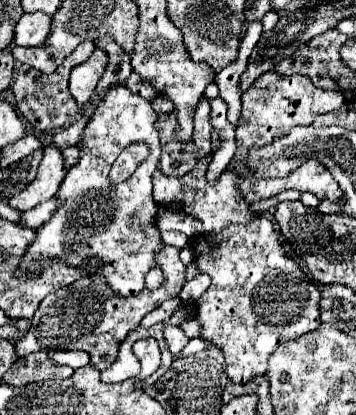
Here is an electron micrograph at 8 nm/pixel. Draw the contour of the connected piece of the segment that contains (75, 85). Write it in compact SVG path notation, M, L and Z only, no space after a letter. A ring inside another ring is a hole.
M95 50L87 62L71 70L69 92L79 104L85 104L91 98L105 66L107 66L107 54L103 50Z

